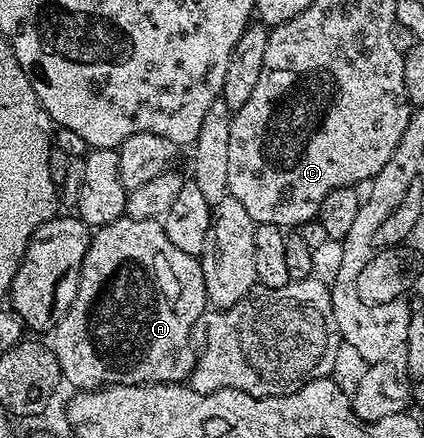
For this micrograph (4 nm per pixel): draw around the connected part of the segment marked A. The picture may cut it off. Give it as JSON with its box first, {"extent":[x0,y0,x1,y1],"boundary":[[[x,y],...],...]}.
{"extent":[50,216,208,391],"boundary":[[[127,216],[114,220],[110,224],[99,227],[92,234],[92,242],[88,245],[86,256],[82,260],[82,272],[78,280],[78,296],[74,296],[74,304],[62,316],[62,320],[50,334],[50,345],[60,365],[60,372],[65,383],[68,382],[77,391],[99,390],[102,386],[144,386],[147,382],[183,383],[191,379],[192,370],[196,367],[196,347],[192,345],[192,329],[208,306],[206,296],[206,280],[202,278],[202,268],[197,255],[182,252],[182,248],[174,248],[170,244],[170,236],[166,236],[163,225],[157,219],[138,220]]]}

